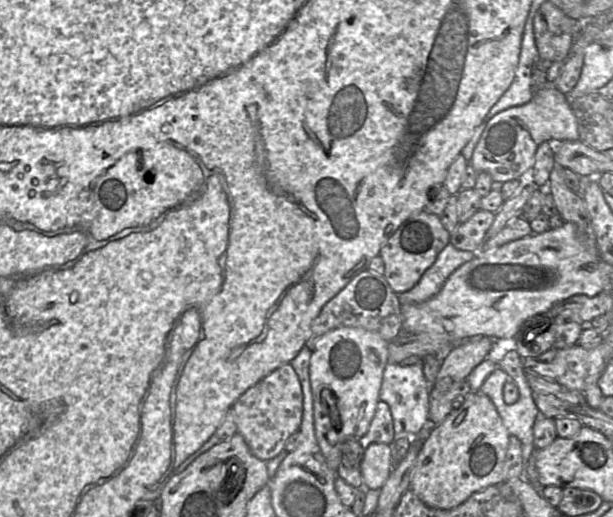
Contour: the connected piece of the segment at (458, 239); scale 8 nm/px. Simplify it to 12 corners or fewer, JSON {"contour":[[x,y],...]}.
{"contour":[[477,211],[450,233],[456,249],[479,252],[495,213]]}

